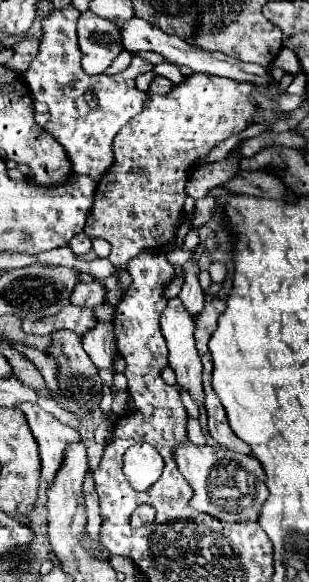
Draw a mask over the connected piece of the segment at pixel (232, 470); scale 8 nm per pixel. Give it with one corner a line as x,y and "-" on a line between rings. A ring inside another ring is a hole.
185,442
185,446
177,448
177,468
193,488
193,498
189,506
197,512
211,514
221,522
257,522
261,516
261,506
267,500
267,486
265,486
265,472
261,464
249,454
237,454
227,448
215,446
195,446
-
207,484
229,484
221,486
217,494
207,496

